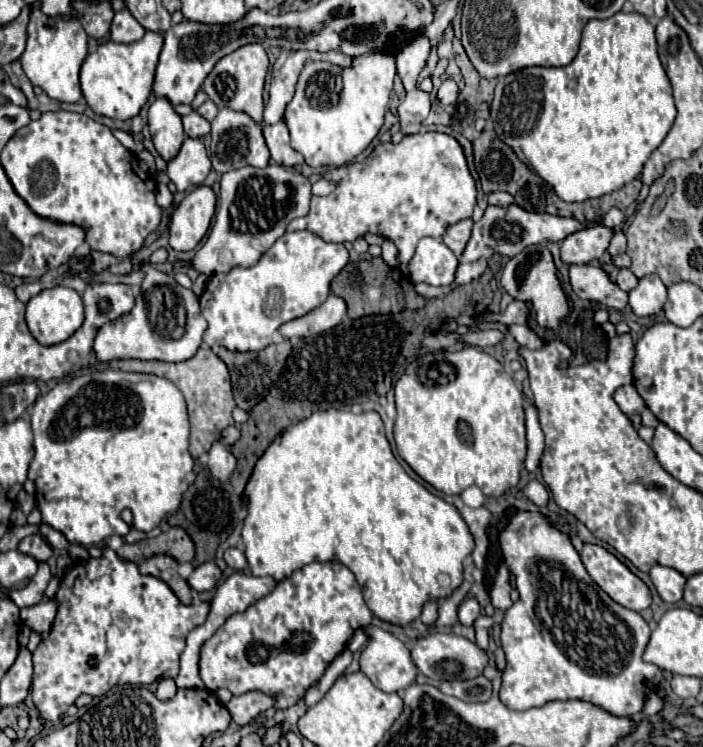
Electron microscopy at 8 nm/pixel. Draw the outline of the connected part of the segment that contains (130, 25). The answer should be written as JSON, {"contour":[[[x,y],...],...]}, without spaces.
{"contour":[[[120,10],[116,12],[114,20],[112,20],[112,28],[110,28],[110,38],[114,42],[122,42],[122,44],[130,44],[136,42],[144,36],[144,28],[138,24],[138,20],[130,14],[130,10]]]}

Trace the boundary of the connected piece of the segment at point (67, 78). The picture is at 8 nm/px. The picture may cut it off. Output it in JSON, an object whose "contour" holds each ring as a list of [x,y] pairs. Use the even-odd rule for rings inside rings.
{"contour":[[[34,2],[28,22],[26,48],[20,56],[24,74],[34,86],[40,86],[50,98],[60,102],[78,102],[82,98],[78,72],[88,54],[88,36],[76,18],[64,20],[62,16],[46,16],[40,2]]]}

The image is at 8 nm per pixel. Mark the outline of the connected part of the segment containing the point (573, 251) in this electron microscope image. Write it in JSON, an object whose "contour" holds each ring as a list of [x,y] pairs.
{"contour":[[[604,224],[578,230],[560,242],[562,260],[566,264],[588,264],[606,252],[612,236],[614,230]]]}

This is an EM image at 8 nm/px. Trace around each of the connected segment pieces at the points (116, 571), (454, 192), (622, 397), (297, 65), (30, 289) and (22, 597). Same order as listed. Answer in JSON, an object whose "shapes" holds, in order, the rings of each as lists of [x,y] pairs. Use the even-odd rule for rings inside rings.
{"shapes":[[[[102,546],[102,556],[100,558],[90,558],[86,564],[74,564],[66,574],[64,578],[60,580],[60,588],[54,596],[54,600],[58,602],[58,612],[56,612],[56,618],[52,622],[52,628],[50,628],[50,634],[46,640],[40,642],[40,646],[36,648],[34,652],[34,676],[32,676],[32,700],[34,700],[34,706],[38,708],[40,716],[44,720],[50,720],[50,722],[58,722],[64,712],[68,710],[70,704],[74,704],[74,700],[80,696],[80,694],[90,694],[90,696],[102,696],[106,694],[108,690],[112,690],[114,686],[118,684],[152,684],[154,680],[158,678],[176,678],[178,676],[178,658],[180,658],[180,652],[184,650],[184,640],[186,636],[200,624],[206,622],[206,616],[210,612],[210,602],[200,602],[200,604],[182,604],[176,594],[170,590],[170,586],[154,576],[142,576],[138,572],[138,566],[134,562],[128,562],[128,560],[120,560],[116,556],[116,552],[110,548],[110,546]],[[94,658],[96,664],[90,666],[88,660]]],[[[420,132],[404,136],[398,144],[378,144],[366,160],[352,162],[336,170],[328,170],[324,172],[324,178],[334,182],[336,188],[328,196],[312,196],[310,212],[302,218],[292,220],[288,224],[288,230],[312,230],[328,242],[354,242],[358,236],[364,236],[366,232],[378,234],[396,244],[402,270],[406,270],[406,264],[414,256],[416,244],[422,236],[440,238],[448,226],[464,218],[470,218],[476,206],[476,182],[470,176],[462,146],[452,136],[442,132]]],[[[628,384],[628,386],[622,386],[622,388],[618,388],[616,390],[616,404],[620,406],[620,410],[624,412],[624,414],[634,414],[634,412],[642,412],[644,408],[646,408],[646,402],[642,400],[642,396],[636,392],[636,388],[632,386],[632,384]]],[[[282,50],[278,60],[272,66],[272,84],[270,84],[270,100],[264,110],[264,126],[276,124],[284,118],[286,104],[294,96],[294,86],[298,82],[298,76],[302,72],[302,66],[306,60],[326,60],[336,66],[350,66],[352,58],[342,56],[342,52],[294,52],[294,50]]],[[[24,282],[24,284],[20,284],[20,286],[16,286],[16,296],[18,296],[18,300],[20,302],[28,302],[32,296],[36,296],[38,292],[42,290],[42,284],[40,282]]],[[[40,562],[40,564],[38,564],[38,572],[36,572],[36,576],[30,580],[30,584],[28,584],[26,588],[22,588],[22,590],[10,592],[10,598],[14,600],[14,604],[16,604],[18,608],[34,606],[34,604],[38,604],[38,602],[42,600],[44,590],[46,590],[50,578],[52,578],[52,574],[50,574],[48,564],[46,564],[46,562]]]]}

